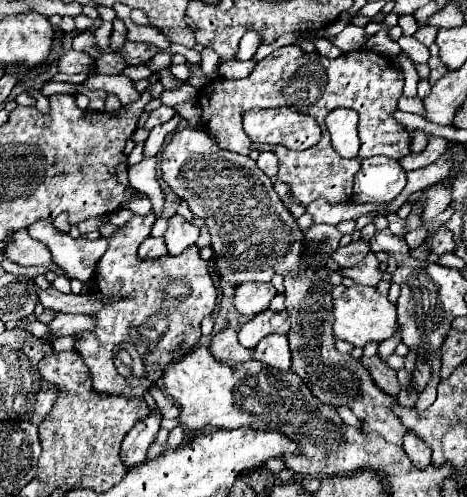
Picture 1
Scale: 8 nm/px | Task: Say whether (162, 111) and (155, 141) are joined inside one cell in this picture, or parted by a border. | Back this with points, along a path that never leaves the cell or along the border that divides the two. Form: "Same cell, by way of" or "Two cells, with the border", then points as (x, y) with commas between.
Two cells, with the border (150, 131), (154, 127), (165, 124), (165, 122), (171, 120), (171, 118), (173, 118), (173, 116), (175, 116), (176, 114)

